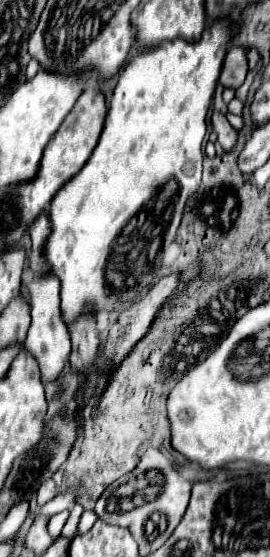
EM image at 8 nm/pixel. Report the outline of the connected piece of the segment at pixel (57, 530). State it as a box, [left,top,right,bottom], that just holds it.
[49,511,69,539]

